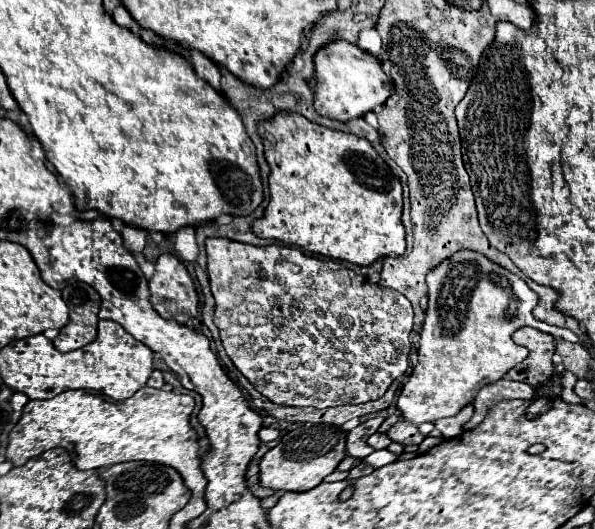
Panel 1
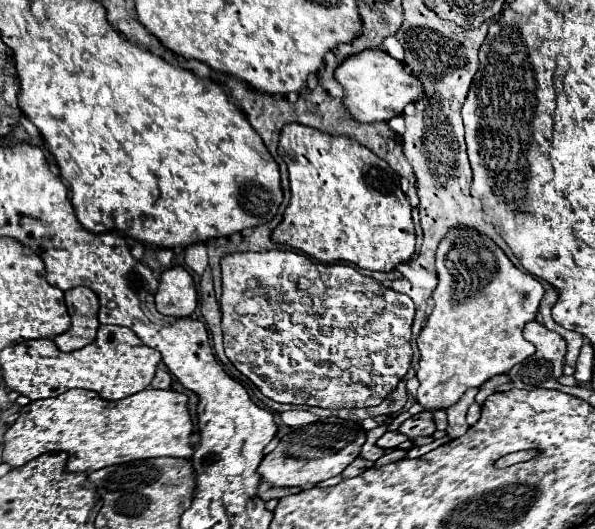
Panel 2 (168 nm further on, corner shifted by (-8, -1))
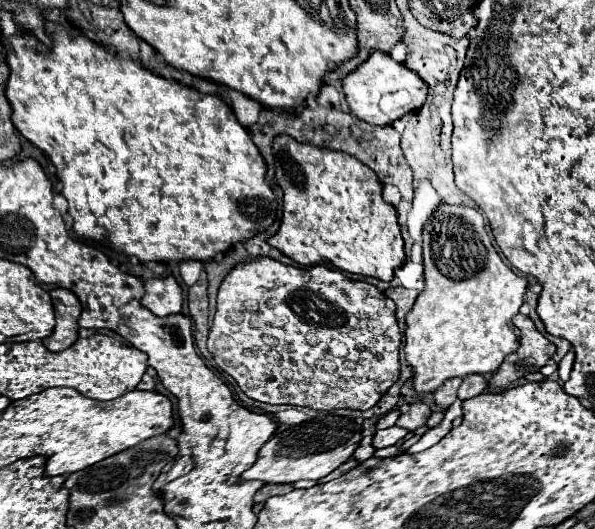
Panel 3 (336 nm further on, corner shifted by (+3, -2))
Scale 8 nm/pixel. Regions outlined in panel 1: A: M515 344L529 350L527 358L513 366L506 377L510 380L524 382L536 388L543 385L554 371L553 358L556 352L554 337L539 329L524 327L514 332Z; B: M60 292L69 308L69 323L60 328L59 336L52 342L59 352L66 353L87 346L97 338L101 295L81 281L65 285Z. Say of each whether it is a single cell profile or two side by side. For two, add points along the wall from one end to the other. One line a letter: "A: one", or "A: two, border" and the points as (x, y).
A: one
B: one

